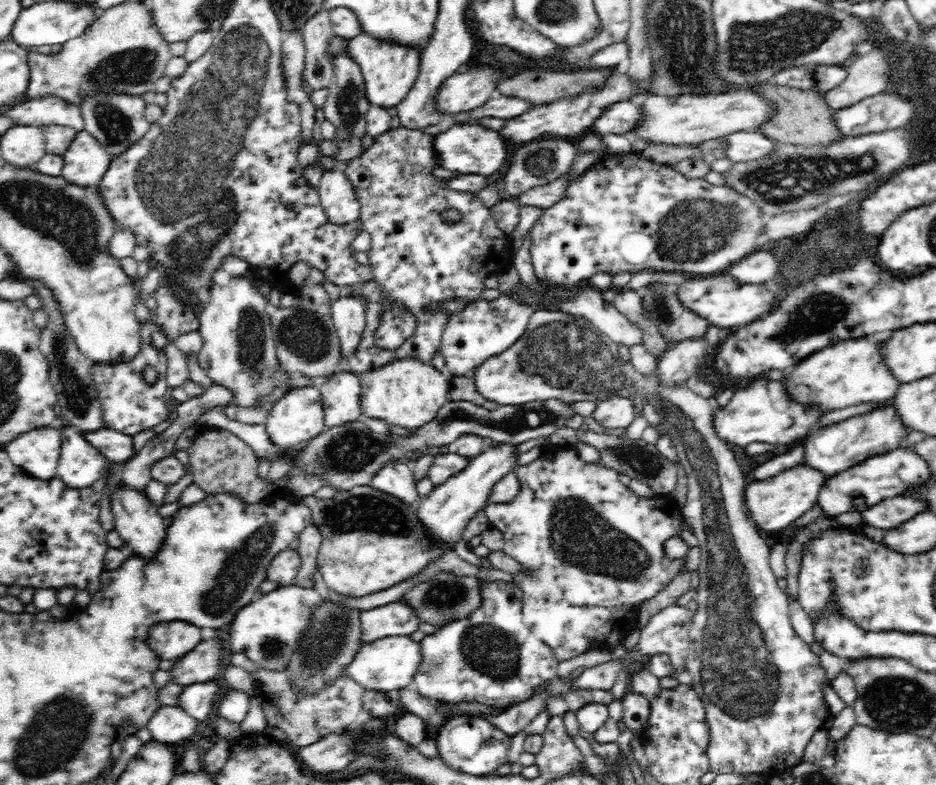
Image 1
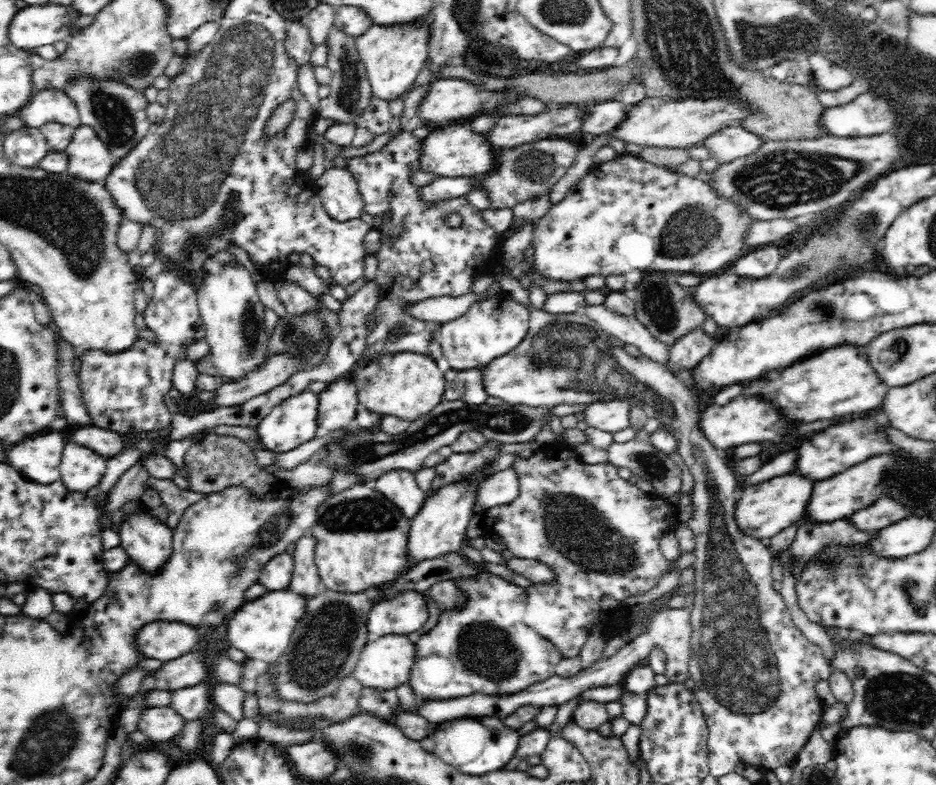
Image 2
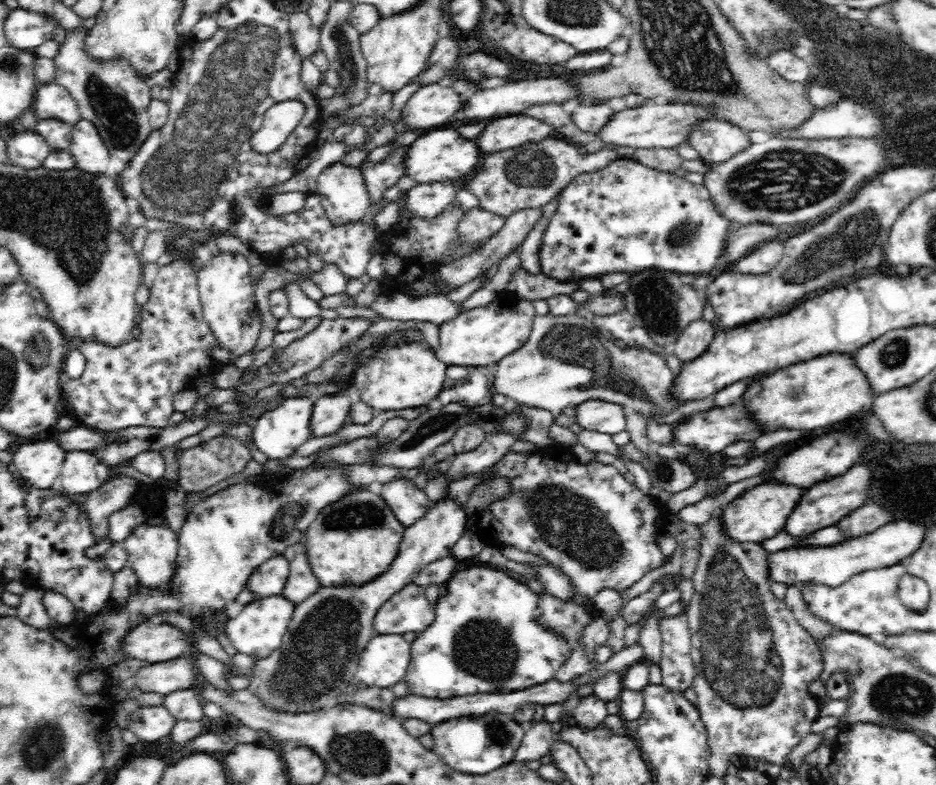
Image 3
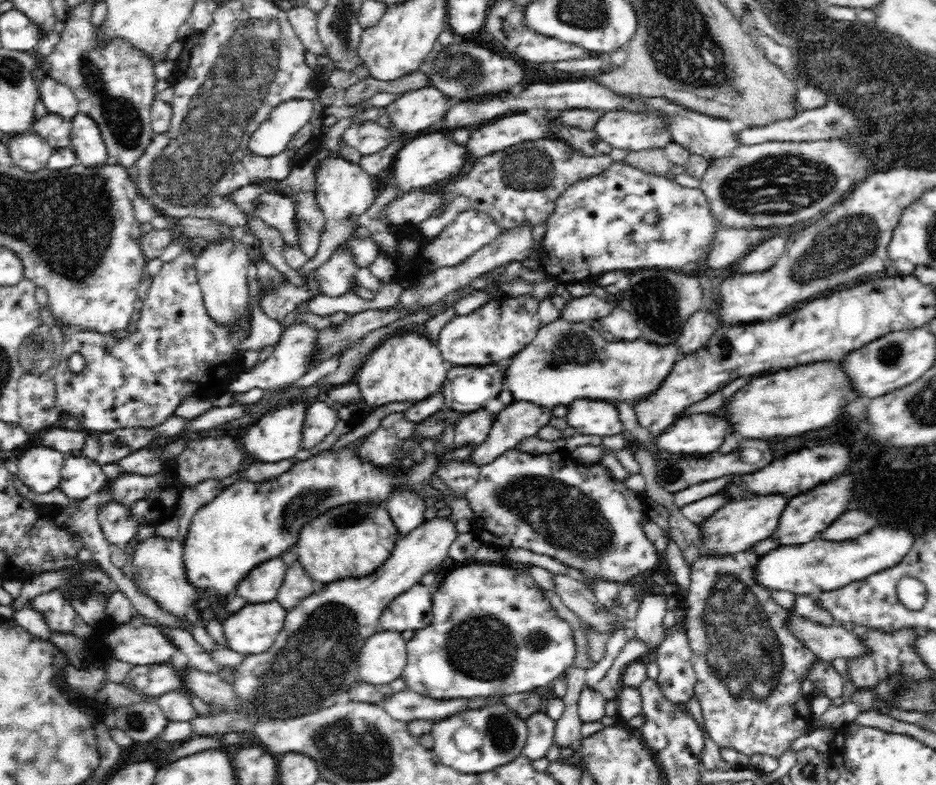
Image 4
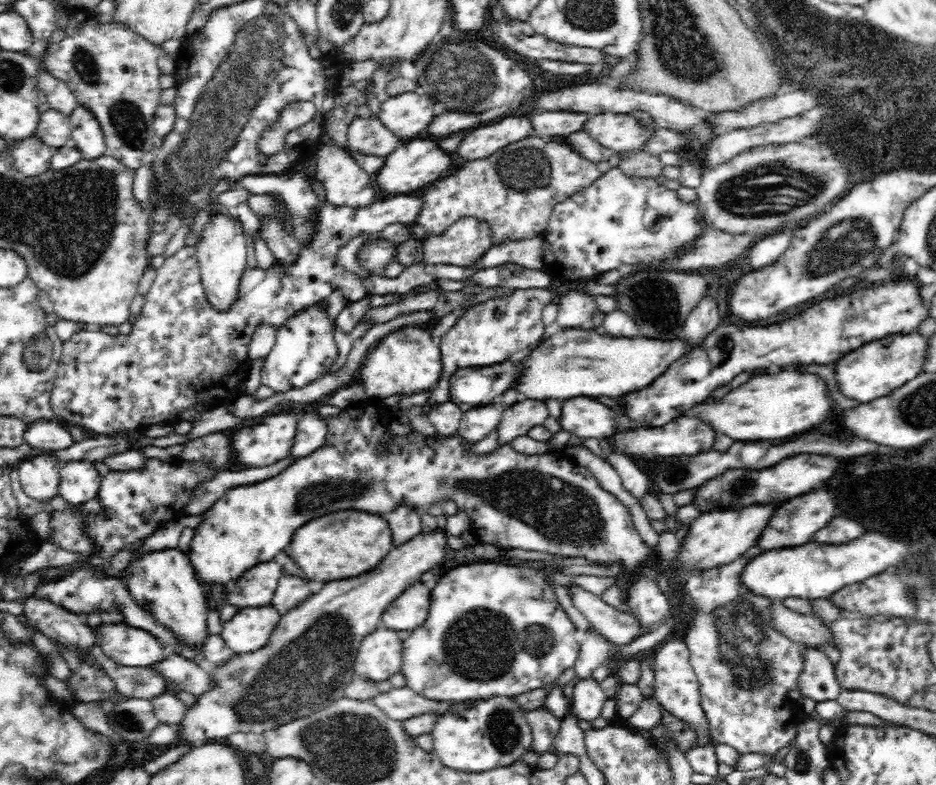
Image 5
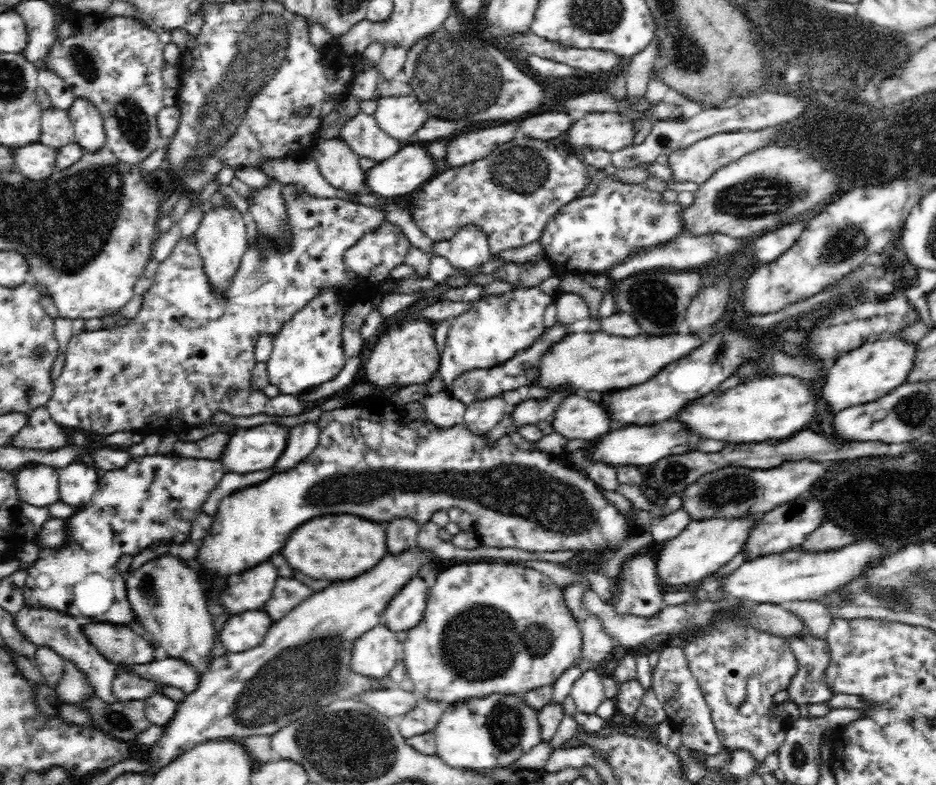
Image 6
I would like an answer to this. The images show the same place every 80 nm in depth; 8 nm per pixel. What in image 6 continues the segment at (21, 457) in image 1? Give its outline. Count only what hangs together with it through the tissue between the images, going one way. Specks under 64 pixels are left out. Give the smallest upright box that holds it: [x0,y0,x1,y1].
[15,463,59,507]

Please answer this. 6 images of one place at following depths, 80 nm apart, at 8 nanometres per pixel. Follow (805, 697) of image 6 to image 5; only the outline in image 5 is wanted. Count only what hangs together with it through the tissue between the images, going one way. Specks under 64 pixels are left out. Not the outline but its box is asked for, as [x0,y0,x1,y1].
[798,647,844,702]

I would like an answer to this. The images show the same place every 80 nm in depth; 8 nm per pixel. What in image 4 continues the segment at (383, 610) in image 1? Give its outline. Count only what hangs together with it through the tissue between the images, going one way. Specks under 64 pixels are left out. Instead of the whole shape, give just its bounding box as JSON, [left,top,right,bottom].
[379,583,433,633]

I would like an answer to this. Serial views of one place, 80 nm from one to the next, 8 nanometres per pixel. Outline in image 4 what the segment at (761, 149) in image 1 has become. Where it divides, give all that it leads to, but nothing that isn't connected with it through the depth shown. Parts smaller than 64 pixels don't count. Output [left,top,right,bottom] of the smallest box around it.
[649,98,741,162]

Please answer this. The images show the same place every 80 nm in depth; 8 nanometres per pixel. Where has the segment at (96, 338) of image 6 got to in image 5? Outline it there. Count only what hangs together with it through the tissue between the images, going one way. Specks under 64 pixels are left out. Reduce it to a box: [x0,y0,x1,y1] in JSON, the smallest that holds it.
[51,193,424,435]

